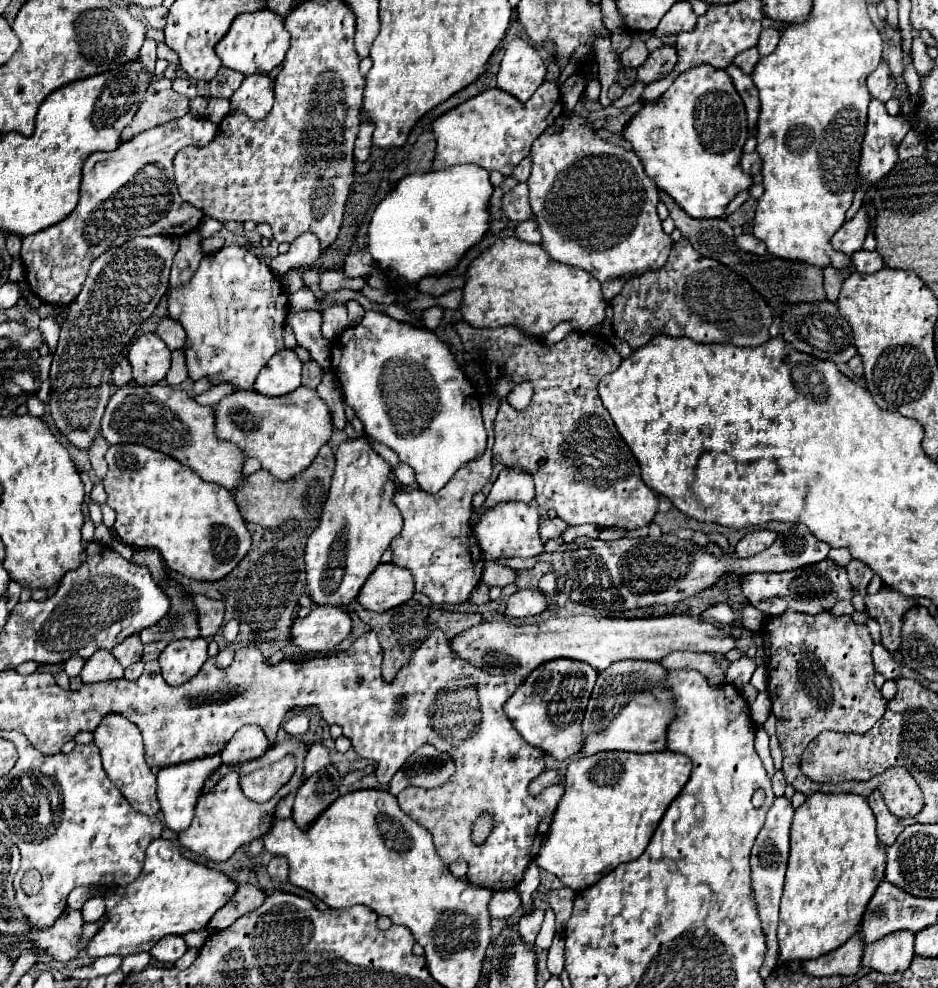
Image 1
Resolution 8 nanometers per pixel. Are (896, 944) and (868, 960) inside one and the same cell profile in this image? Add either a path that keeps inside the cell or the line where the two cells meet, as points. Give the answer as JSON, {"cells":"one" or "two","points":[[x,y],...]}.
{"cells":"one","points":[[869,952]]}

